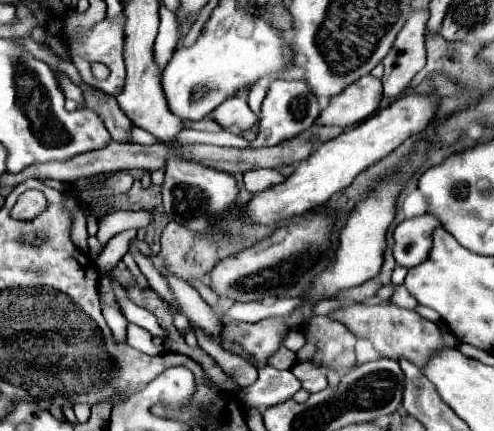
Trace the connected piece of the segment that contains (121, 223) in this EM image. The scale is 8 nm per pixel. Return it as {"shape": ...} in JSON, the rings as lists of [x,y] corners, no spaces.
{"shape":[[[138,210],[138,212],[114,212],[106,218],[99,219],[96,238],[104,248],[108,240],[128,228],[144,228],[154,220],[154,210]]]}

